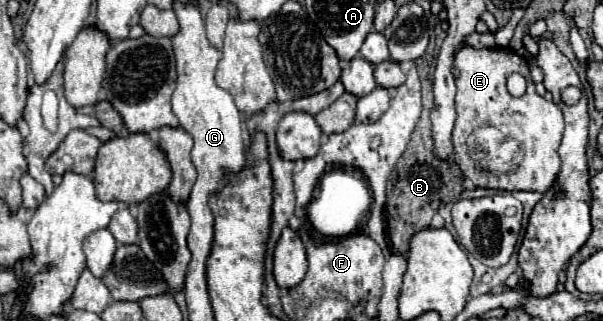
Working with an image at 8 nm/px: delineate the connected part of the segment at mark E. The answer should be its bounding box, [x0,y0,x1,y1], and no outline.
[452,44,564,192]

